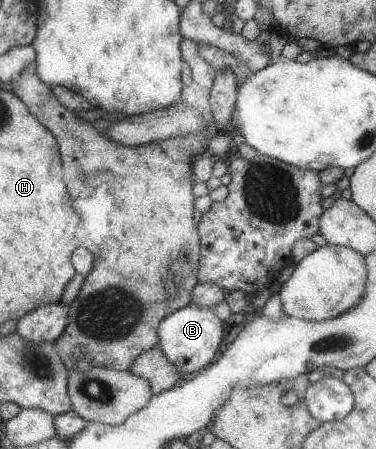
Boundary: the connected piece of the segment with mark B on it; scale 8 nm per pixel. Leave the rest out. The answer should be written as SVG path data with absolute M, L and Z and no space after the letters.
M188 304L173 311L157 327L156 347L164 353L164 357L174 365L180 377L190 377L202 368L208 366L218 355L216 349L222 339L222 323L216 317L213 309L194 307Z

